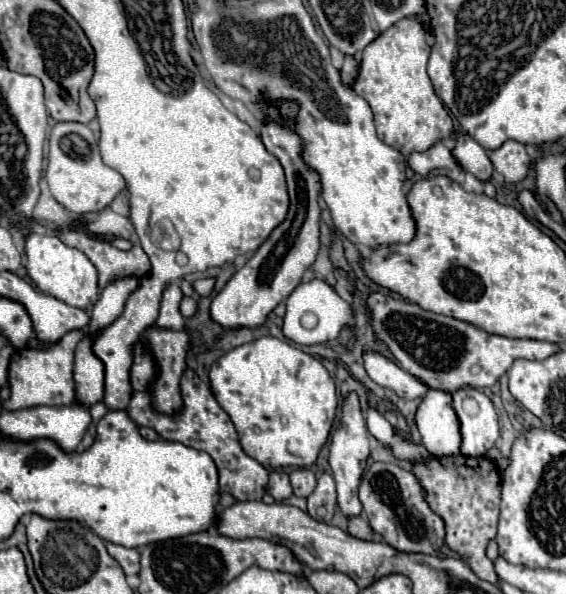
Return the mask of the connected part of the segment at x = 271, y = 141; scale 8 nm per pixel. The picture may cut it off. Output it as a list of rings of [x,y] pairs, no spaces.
[[[272,120],[262,126],[262,142],[270,154],[274,154],[286,174],[290,210],[286,220],[272,230],[266,242],[254,252],[254,256],[228,280],[228,284],[212,300],[210,314],[224,328],[256,328],[262,326],[266,316],[286,300],[292,290],[302,282],[302,274],[312,266],[320,248],[320,180],[302,160],[302,140],[288,124],[276,124]]]

